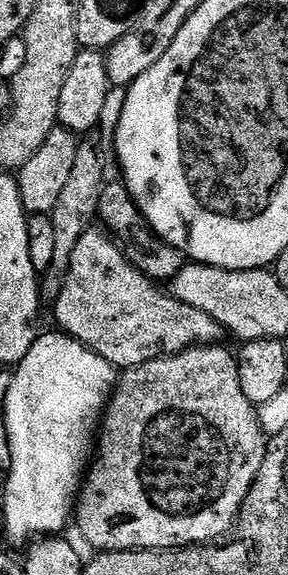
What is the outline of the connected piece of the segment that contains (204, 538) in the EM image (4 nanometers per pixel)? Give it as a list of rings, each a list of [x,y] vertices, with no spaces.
[[[224,344],[191,346],[169,358],[155,358],[141,366],[133,366],[119,375],[115,390],[108,400],[102,425],[98,430],[98,449],[90,462],[90,469],[80,487],[80,496],[74,511],[74,524],[90,540],[93,551],[106,550],[178,550],[189,546],[215,543],[233,525],[237,525],[240,511],[244,508],[250,488],[262,468],[262,460],[268,451],[269,439],[265,437],[257,407],[242,392],[242,380],[238,380],[237,355]]]

